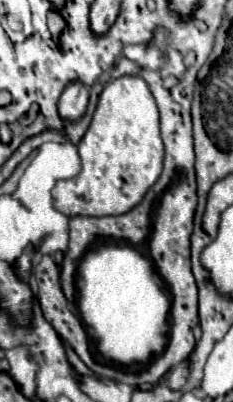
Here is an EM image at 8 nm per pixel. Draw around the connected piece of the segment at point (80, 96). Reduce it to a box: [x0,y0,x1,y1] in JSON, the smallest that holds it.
[59,83,89,121]

